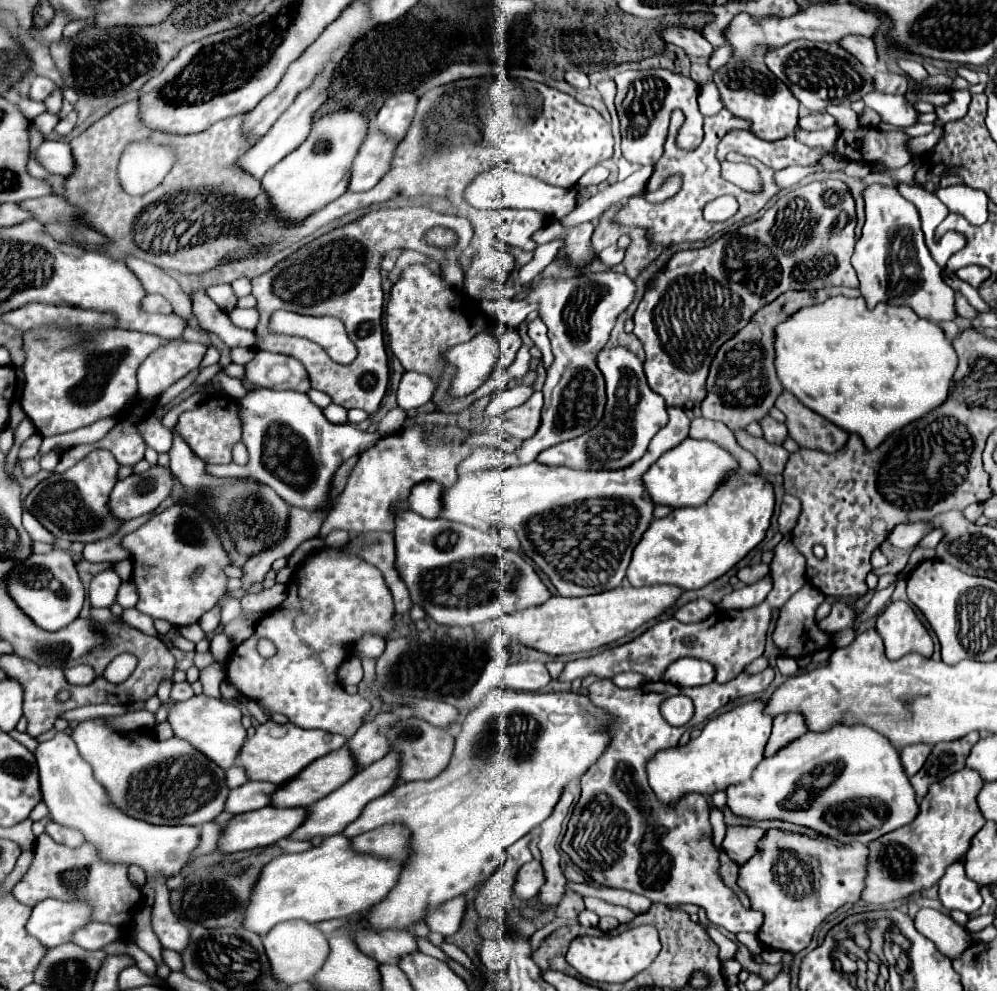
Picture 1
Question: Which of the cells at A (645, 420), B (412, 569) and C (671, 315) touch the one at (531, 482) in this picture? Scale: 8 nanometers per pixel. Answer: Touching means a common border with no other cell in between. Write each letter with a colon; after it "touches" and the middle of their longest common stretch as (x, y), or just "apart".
A: touches (608, 470)
B: touches (455, 521)
C: touches (676, 407)

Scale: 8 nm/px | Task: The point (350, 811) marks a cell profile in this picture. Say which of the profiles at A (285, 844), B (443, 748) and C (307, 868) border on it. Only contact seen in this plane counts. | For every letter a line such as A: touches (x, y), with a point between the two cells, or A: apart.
A: touches (298, 840)
B: touches (398, 763)
C: touches (333, 834)

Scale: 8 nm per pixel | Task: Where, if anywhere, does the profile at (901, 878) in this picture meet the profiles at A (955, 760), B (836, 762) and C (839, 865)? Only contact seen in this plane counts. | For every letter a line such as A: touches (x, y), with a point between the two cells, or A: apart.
A: touches (940, 781)
B: touches (897, 827)
C: touches (864, 875)

